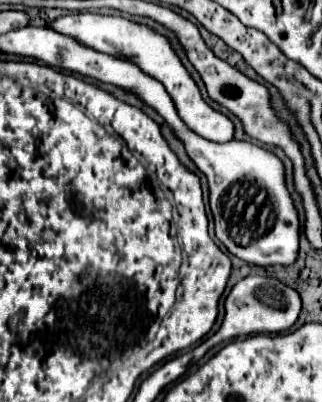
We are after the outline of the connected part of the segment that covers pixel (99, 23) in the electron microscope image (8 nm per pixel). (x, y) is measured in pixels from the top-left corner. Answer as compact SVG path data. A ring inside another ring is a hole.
M72 13L72 15L64 15L58 17L56 21L50 23L50 29L54 29L56 33L62 33L66 37L72 37L74 41L78 41L84 47L90 47L94 51L118 57L118 59L128 59L130 63L138 65L146 75L154 77L156 81L160 81L168 95L172 97L176 111L180 115L180 119L186 123L188 129L196 131L196 135L214 141L214 143L226 143L232 141L234 137L234 125L232 121L214 111L200 95L200 89L196 87L194 79L190 77L190 73L186 71L186 67L180 63L178 55L172 51L168 39L164 39L162 35L158 35L156 31L150 31L146 25L122 19L122 17L110 17L110 15L96 15L96 13Z

